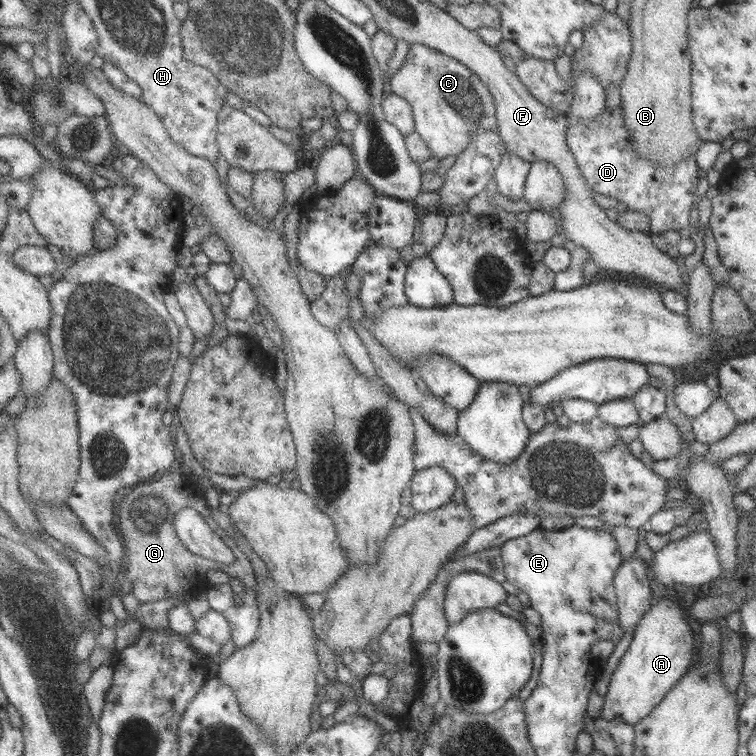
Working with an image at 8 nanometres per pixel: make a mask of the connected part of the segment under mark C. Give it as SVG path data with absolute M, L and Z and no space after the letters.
M425 44L409 45L402 66L388 78L388 89L412 104L416 131L426 140L433 159L459 157L475 132L498 130L497 103L481 77L456 58Z

